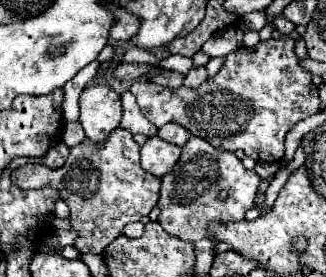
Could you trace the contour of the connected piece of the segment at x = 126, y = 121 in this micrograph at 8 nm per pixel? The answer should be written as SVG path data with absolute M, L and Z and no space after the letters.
M125 91L121 95L121 105L123 105L123 117L121 117L121 125L123 129L127 129L129 133L157 133L157 127L151 125L143 113L139 111L133 93Z

